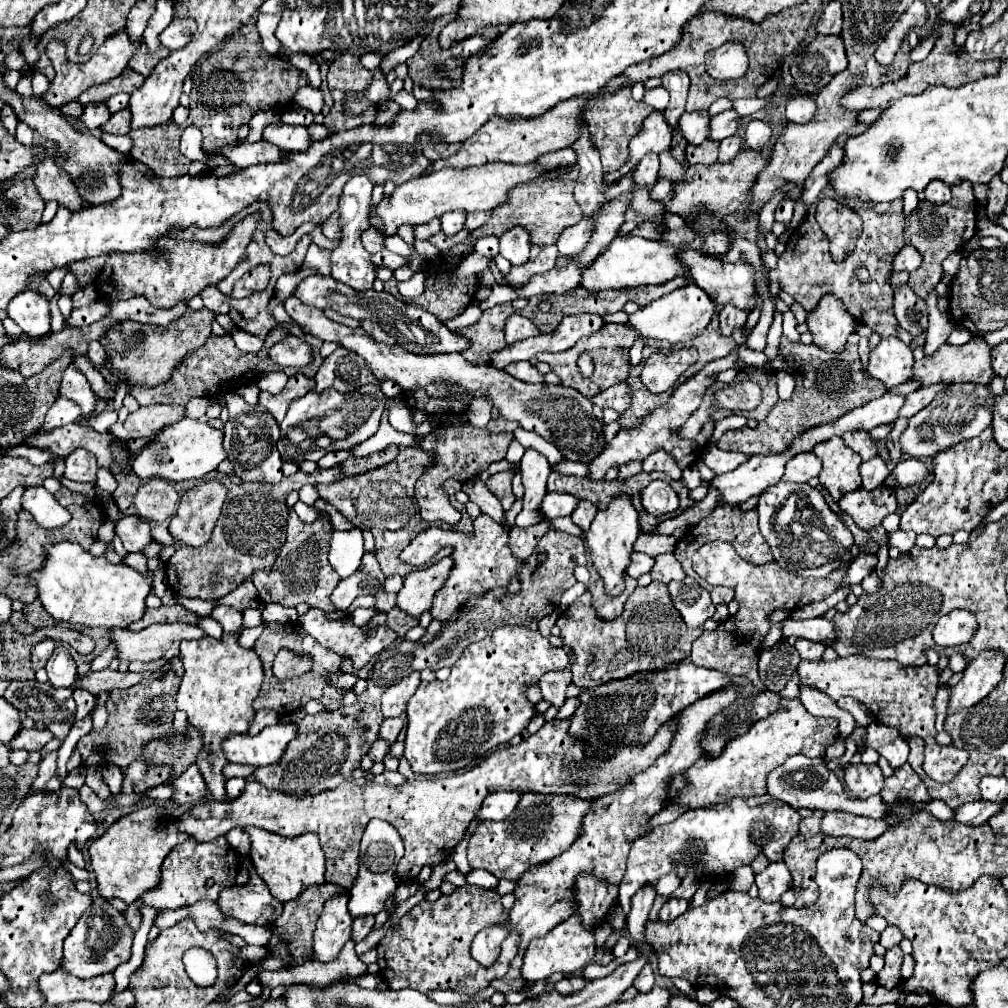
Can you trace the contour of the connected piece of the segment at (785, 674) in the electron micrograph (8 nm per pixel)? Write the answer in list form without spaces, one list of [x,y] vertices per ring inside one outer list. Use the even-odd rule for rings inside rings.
[[[788,642],[774,644],[772,650],[760,652],[758,672],[760,672],[760,678],[766,686],[766,690],[780,692],[786,686],[786,682],[790,680],[798,662],[800,662],[800,656],[798,656],[796,648],[790,646]]]

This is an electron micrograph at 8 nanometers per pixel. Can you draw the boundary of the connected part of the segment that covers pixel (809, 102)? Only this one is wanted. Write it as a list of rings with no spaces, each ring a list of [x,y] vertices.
[[[808,96],[792,98],[786,104],[786,118],[788,118],[788,122],[800,122],[800,124],[810,122],[814,112],[816,112],[816,102],[812,98],[808,98]]]

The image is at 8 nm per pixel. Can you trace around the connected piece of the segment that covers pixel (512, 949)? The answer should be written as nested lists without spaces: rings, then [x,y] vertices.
[[[462,886],[450,896],[440,896],[436,902],[424,900],[404,914],[392,926],[390,934],[384,934],[376,946],[380,974],[392,990],[412,988],[422,994],[430,990],[456,990],[460,994],[474,996],[476,992],[488,988],[492,980],[506,974],[510,962],[517,955],[520,936],[517,932],[510,933],[509,939],[501,945],[499,958],[487,968],[472,960],[470,944],[482,928],[504,924],[506,920],[508,910],[502,908],[496,890]]]

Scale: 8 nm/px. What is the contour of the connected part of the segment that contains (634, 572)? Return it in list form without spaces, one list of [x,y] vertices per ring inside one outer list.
[[[634,552],[632,554],[632,564],[628,566],[628,576],[632,578],[640,578],[642,574],[648,574],[654,566],[654,558],[646,556],[646,554],[640,554],[640,552]]]

